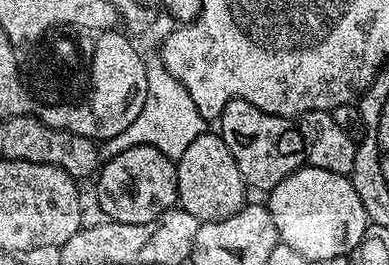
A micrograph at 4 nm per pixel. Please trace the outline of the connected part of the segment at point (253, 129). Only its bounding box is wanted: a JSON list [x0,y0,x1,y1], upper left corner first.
[218,98,305,192]

